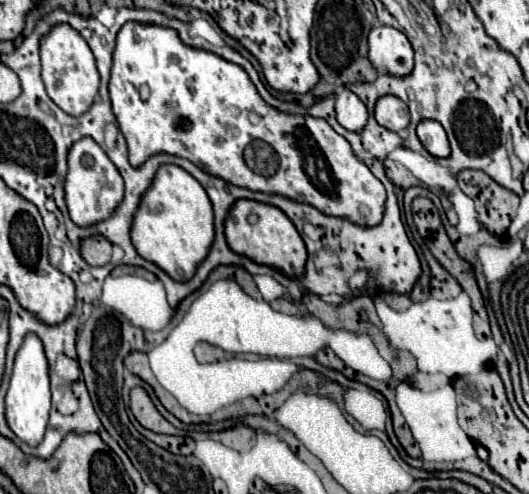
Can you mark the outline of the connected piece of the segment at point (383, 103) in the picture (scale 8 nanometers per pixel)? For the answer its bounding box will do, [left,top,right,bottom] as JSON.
[376,95,408,131]

